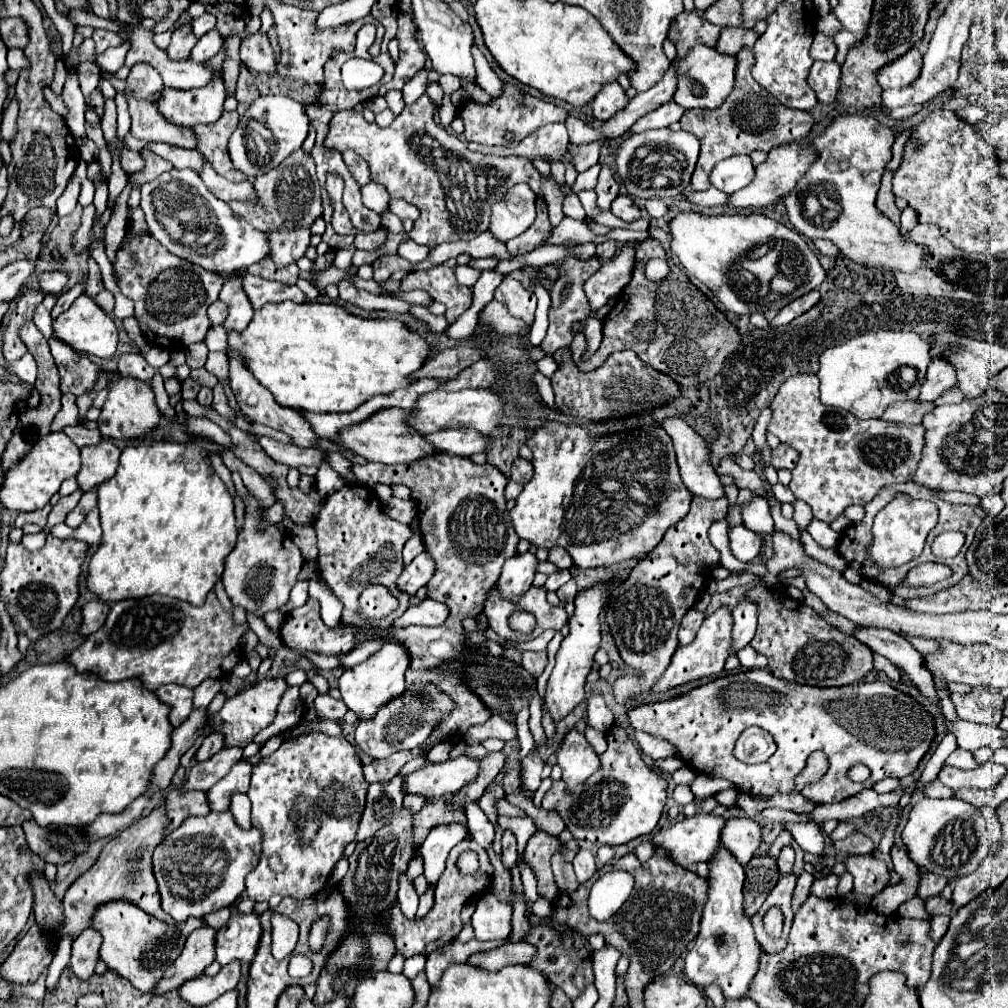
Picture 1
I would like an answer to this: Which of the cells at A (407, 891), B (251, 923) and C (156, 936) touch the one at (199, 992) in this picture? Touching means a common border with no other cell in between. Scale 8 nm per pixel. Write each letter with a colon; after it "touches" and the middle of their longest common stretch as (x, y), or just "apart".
A: apart
B: touches (233, 961)
C: apart

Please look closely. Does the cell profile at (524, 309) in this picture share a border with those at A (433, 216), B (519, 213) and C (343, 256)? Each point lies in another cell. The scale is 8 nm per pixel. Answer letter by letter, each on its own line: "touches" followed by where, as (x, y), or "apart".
A: apart
B: apart
C: apart

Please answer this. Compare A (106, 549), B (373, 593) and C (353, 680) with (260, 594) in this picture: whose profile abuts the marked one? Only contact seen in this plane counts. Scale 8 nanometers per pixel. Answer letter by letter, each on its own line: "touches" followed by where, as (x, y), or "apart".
A: touches (227, 555)
B: apart
C: apart

